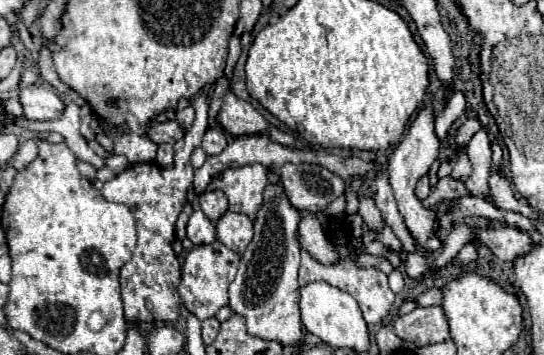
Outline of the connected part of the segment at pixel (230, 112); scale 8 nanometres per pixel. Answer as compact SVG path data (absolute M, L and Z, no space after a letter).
M229 88L224 96L223 108L217 116L217 122L221 128L225 128L227 132L231 132L233 136L245 136L245 134L269 134L275 142L281 142L285 146L307 146L301 144L299 140L295 140L293 136L279 132L277 128L269 126L265 122L265 118L245 100L239 100L233 90Z

